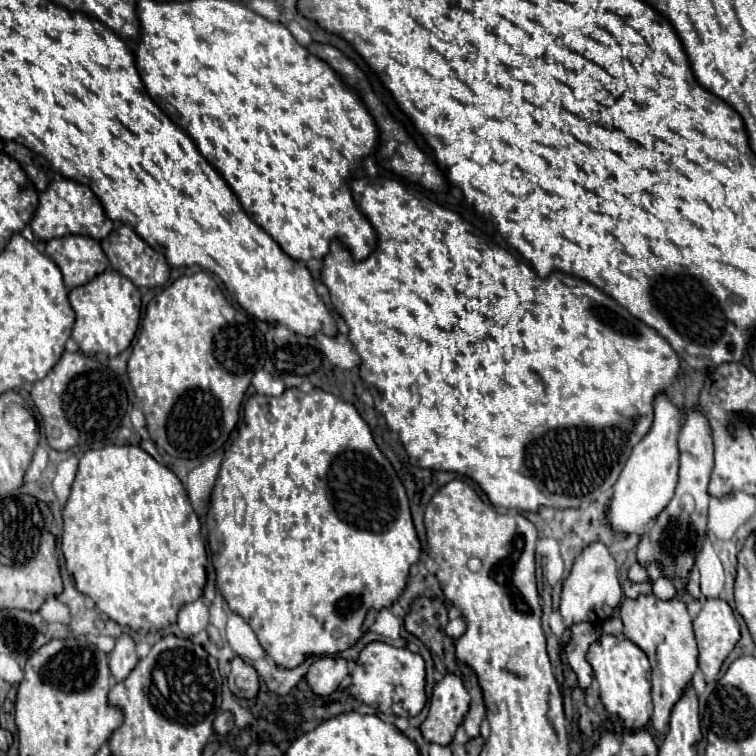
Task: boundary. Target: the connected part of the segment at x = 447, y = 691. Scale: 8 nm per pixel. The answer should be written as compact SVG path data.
M446 675L436 683L430 699L430 713L420 725L420 731L428 743L450 745L458 725L470 707L470 695L456 675Z

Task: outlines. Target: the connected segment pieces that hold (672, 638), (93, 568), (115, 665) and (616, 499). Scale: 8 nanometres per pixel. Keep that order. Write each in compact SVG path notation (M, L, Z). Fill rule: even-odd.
M640 595L638 599L624 599L620 605L620 617L624 623L624 637L638 645L650 659L652 665L652 697L654 697L654 715L652 725L658 733L668 731L670 711L680 701L686 687L692 683L692 677L698 669L696 657L698 647L692 631L692 619L686 611L686 605L674 597L662 601L658 597Z
M106 445L102 449L90 449L82 455L80 465L78 465L78 473L76 479L72 483L72 491L70 491L70 499L66 501L64 509L62 509L62 519L64 519L64 535L62 535L62 553L66 559L66 569L68 573L72 573L76 589L88 597L94 599L96 607L106 613L112 621L116 621L122 627L130 627L134 631L148 631L148 629L166 629L168 625L176 623L176 611L190 601L196 601L202 597L202 587L206 583L206 547L200 535L200 521L198 515L194 513L188 495L180 483L180 479L166 467L160 465L158 461L154 461L146 451L142 451L136 445Z
M122 633L118 639L116 639L116 647L112 649L112 653L108 655L110 659L110 671L114 675L116 681L124 679L132 667L136 667L138 663L138 655L136 655L136 643L130 635Z
M666 393L654 401L654 425L648 435L632 449L606 509L606 523L612 531L642 537L648 521L652 521L672 499L678 481L678 435L680 435L680 409Z

